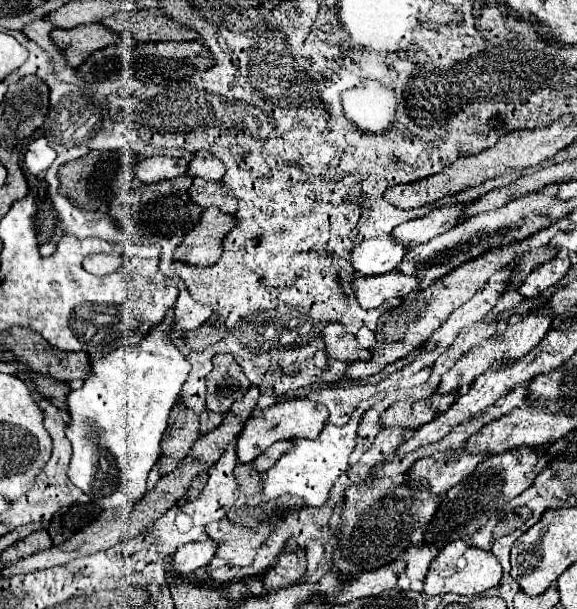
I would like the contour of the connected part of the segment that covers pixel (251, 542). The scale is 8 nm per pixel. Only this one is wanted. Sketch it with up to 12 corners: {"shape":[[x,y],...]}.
{"shape":[[274,514],[258,530],[212,522],[206,536],[230,566],[248,566],[280,520]]}

